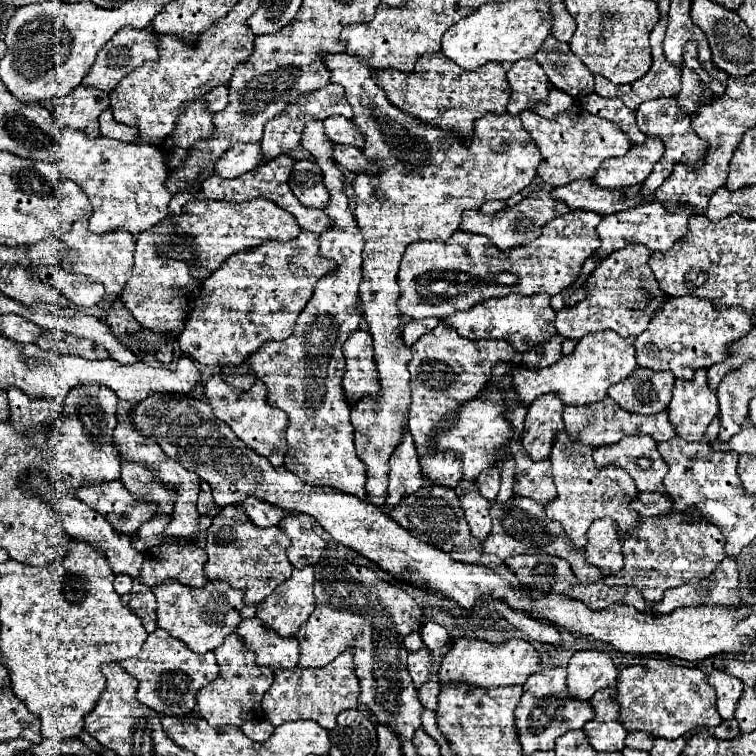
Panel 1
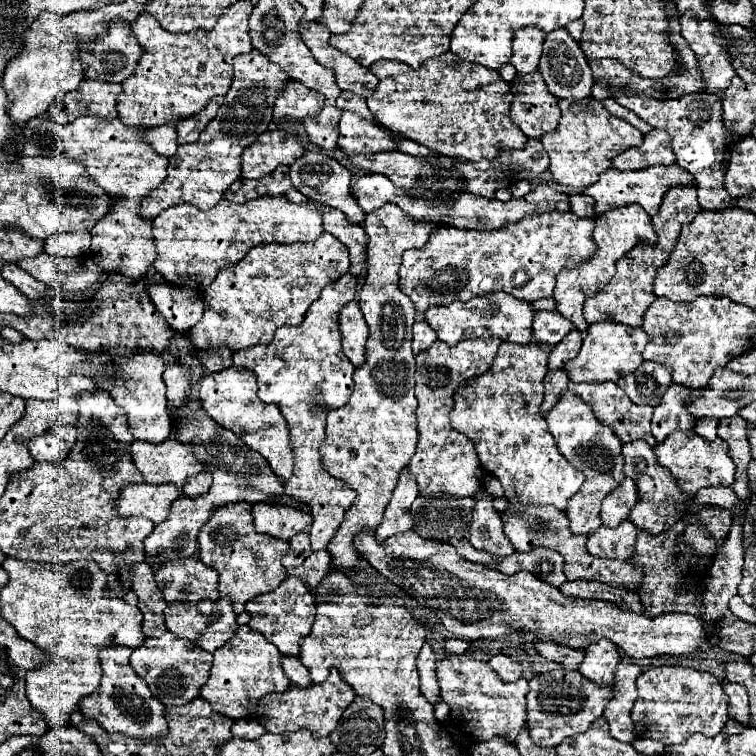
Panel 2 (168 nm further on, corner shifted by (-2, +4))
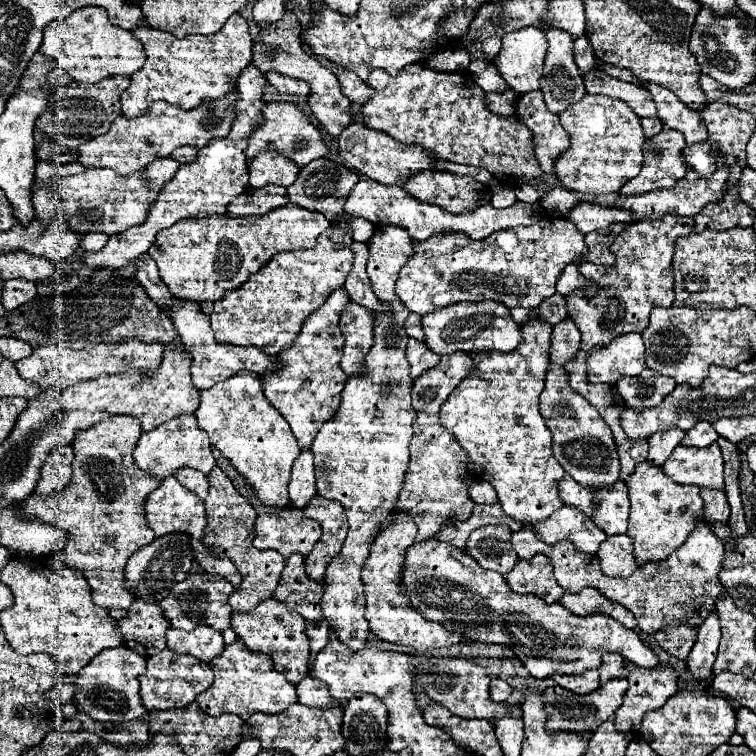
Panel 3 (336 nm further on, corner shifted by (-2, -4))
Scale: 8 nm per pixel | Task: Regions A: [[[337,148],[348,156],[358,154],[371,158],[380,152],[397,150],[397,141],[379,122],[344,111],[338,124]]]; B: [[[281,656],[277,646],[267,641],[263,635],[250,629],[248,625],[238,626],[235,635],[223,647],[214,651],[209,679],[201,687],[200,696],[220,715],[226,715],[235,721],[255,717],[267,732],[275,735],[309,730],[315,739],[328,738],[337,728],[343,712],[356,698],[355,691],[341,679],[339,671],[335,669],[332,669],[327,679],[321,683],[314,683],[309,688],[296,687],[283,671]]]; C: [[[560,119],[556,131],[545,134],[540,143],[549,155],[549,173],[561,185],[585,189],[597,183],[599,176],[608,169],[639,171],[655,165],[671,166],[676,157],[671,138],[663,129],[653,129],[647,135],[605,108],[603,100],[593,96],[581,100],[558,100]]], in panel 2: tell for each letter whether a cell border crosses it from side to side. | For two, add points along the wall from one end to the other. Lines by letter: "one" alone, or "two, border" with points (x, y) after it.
A: one
B: two, border (291, 684), (283, 691), (265, 694), (257, 703), (255, 716)
C: two, border (644, 136), (640, 145), (632, 146), (621, 152), (611, 162), (612, 167)

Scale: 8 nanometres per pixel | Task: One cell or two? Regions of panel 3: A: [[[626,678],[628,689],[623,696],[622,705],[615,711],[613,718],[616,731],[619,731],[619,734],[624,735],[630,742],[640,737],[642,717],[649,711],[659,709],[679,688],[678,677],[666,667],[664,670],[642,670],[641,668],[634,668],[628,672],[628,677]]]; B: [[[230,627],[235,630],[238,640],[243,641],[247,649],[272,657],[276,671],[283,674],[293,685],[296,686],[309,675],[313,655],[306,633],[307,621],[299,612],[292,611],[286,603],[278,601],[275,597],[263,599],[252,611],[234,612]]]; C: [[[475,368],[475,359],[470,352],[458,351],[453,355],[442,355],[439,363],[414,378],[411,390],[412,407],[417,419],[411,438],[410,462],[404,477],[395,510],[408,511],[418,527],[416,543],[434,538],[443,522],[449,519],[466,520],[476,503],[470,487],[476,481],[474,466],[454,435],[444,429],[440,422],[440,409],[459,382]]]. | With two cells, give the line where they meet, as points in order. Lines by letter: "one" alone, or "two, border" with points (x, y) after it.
A: one
B: one
C: one

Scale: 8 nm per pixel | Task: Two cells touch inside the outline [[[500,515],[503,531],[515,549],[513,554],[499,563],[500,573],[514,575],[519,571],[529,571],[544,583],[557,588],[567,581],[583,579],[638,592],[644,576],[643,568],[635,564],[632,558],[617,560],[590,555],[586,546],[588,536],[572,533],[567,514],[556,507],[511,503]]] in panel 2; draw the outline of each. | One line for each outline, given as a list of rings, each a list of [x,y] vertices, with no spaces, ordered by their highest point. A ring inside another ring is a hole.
[[[509,504],[509,508],[500,513],[503,531],[515,552],[526,553],[533,547],[546,547],[559,553],[564,558],[567,581],[577,579],[600,581],[613,587],[622,587],[638,592],[643,580],[643,568],[635,564],[632,558],[625,560],[593,557],[587,550],[588,536],[575,535],[571,532],[570,521],[563,511],[556,507],[540,505]]]
[[[533,547],[526,553],[514,552],[501,560],[498,571],[504,575],[529,571],[544,583],[557,588],[567,582],[564,558],[546,547]]]

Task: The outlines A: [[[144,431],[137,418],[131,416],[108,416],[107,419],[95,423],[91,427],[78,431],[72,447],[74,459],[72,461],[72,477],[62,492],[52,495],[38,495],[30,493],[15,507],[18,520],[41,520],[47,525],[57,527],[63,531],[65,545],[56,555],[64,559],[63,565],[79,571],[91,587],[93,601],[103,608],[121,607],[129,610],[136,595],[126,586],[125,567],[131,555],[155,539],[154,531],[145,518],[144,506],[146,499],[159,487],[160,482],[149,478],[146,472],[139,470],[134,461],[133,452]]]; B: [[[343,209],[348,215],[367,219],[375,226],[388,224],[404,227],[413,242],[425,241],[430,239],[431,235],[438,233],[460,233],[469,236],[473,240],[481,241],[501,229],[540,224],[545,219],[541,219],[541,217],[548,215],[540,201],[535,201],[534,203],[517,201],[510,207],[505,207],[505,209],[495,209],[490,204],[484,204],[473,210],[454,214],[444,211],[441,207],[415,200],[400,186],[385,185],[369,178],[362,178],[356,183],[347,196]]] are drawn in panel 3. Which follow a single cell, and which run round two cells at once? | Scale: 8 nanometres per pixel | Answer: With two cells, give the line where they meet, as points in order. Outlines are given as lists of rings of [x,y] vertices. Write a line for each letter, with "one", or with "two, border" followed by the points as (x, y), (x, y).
A: one
B: one

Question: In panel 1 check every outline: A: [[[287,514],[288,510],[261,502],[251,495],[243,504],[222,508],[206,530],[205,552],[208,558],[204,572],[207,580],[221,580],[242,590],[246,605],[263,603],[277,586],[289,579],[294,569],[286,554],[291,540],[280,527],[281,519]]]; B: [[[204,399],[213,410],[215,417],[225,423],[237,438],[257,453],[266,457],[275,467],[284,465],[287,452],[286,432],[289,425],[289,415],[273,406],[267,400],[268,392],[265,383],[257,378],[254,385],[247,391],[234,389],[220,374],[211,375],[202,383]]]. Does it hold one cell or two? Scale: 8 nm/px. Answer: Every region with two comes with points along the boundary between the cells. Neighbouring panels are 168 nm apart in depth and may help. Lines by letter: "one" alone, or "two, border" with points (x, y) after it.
A: two, border (241, 504), (240, 506), (255, 525), (261, 527), (279, 526)
B: one

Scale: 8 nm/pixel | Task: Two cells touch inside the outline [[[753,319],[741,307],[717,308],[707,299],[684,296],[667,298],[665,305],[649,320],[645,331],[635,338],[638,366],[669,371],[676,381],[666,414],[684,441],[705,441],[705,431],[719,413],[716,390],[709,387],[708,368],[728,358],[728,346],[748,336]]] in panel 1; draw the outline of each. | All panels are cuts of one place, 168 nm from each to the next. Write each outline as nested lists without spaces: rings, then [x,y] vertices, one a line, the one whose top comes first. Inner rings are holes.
[[[691,295],[667,298],[645,331],[635,338],[637,364],[653,371],[669,371],[676,380],[688,380],[696,370],[727,360],[728,346],[748,336],[754,325],[741,307],[717,308],[711,301]]]
[[[707,369],[696,370],[693,378],[676,380],[666,414],[684,441],[705,441],[705,431],[719,413],[716,390],[709,387]]]

